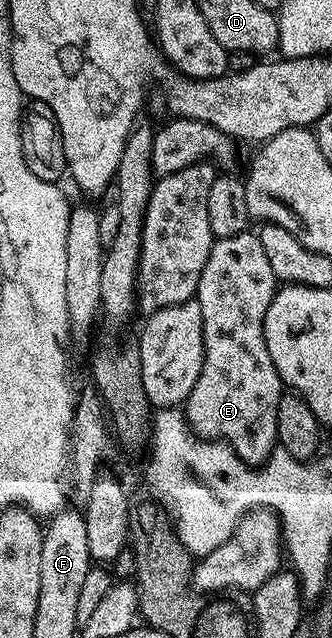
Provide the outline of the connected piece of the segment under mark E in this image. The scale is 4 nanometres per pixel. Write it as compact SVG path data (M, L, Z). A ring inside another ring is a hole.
M257 231L215 239L196 293L202 319L202 369L184 411L197 436L229 444L251 466L264 463L278 444L276 410L284 385L272 366L268 342L264 342L264 314L268 314L275 291L272 266L268 266Z

